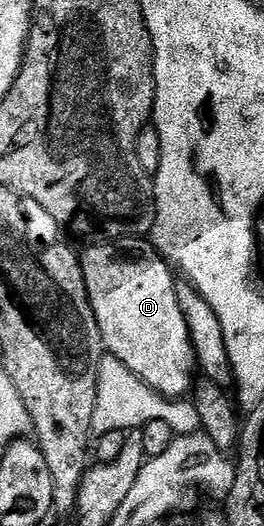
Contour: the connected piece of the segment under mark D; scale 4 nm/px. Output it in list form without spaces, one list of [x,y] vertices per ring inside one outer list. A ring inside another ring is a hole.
[[[121,237],[119,241],[89,245],[92,246],[80,257],[80,266],[86,279],[90,307],[98,319],[105,350],[122,363],[126,363],[126,367],[130,367],[130,371],[134,371],[138,379],[145,381],[149,387],[164,397],[187,398],[194,385],[192,369],[194,373],[197,363],[186,319],[182,319],[182,307],[178,307],[176,294],[178,281],[172,266],[160,256],[156,246],[148,239]]]

